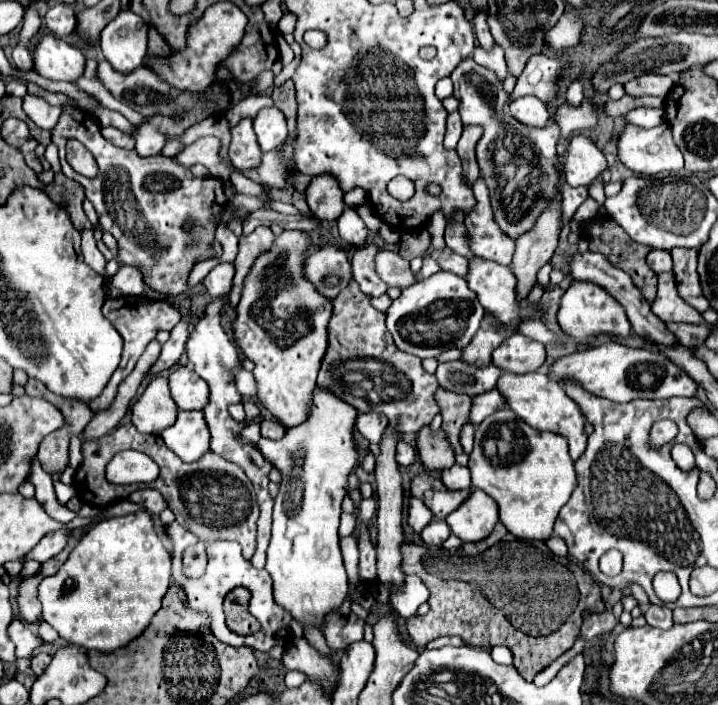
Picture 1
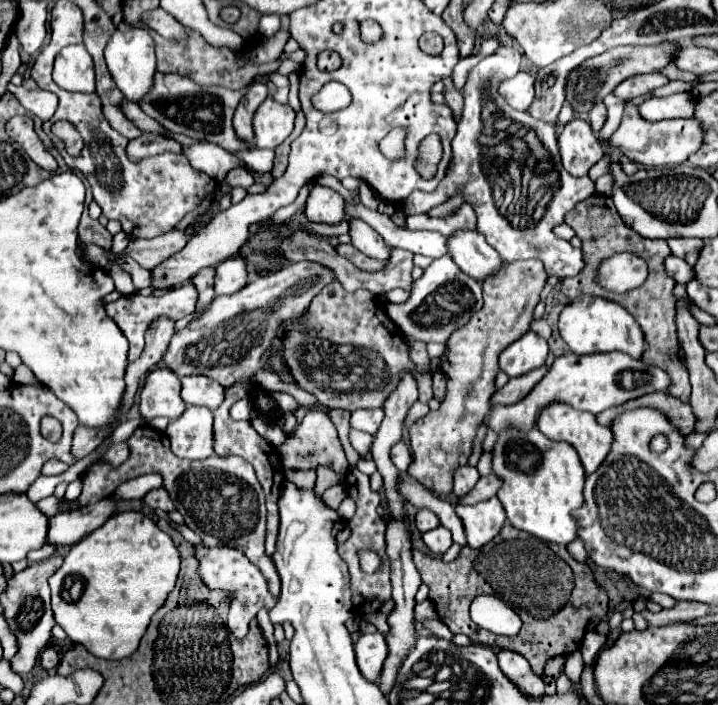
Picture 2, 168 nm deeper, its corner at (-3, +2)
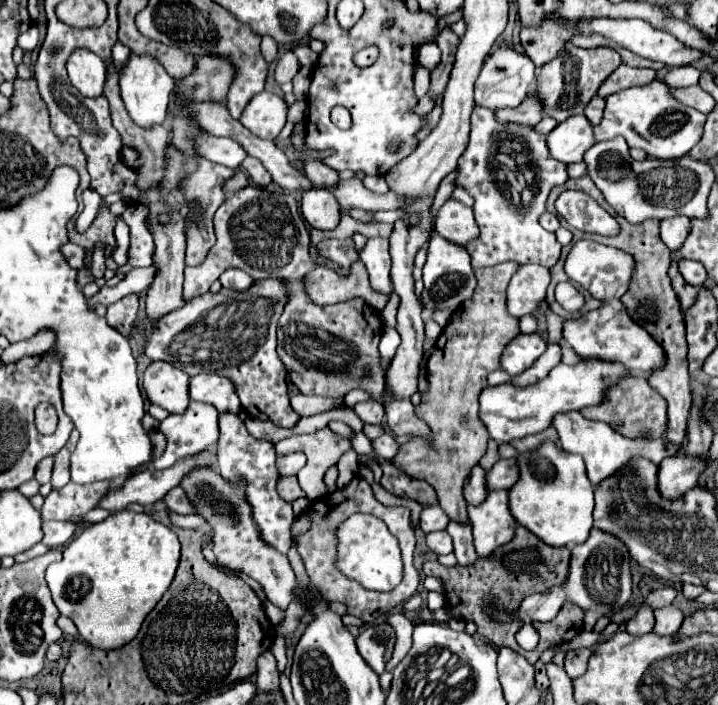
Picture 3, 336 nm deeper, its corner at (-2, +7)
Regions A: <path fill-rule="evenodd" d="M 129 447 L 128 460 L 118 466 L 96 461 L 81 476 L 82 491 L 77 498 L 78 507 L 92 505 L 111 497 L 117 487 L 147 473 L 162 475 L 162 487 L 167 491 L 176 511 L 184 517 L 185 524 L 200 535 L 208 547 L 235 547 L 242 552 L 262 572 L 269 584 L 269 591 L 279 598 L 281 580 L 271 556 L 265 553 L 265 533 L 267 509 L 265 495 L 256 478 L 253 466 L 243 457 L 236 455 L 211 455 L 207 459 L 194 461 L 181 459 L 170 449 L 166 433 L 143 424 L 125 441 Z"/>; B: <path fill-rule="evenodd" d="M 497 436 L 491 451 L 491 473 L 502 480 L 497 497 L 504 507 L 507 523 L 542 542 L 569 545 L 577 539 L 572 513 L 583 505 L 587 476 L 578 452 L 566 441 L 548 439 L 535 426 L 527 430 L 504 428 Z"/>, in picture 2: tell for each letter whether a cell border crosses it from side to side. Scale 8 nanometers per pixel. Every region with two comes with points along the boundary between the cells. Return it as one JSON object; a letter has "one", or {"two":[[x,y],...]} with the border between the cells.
{"A":"one","B":"one"}

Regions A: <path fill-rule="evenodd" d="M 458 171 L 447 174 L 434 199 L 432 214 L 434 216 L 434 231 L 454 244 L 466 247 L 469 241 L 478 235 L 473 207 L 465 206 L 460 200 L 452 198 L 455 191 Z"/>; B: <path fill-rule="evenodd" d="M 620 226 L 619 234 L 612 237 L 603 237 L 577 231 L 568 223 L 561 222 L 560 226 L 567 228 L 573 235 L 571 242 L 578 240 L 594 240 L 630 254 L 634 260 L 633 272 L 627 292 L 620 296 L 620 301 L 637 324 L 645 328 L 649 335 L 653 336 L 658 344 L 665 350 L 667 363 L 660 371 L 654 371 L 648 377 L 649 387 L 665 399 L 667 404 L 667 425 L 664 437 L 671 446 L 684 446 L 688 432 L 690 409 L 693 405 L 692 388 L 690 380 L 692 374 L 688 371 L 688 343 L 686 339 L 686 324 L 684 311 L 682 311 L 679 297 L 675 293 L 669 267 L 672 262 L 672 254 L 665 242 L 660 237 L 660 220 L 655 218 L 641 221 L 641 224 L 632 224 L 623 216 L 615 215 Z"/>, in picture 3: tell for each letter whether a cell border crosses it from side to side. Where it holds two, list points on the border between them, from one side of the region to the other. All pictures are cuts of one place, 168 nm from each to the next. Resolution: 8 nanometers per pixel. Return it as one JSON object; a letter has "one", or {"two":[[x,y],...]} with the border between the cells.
{"A":{"two":[[451,196],[437,210],[435,217]]},"B":"one"}

